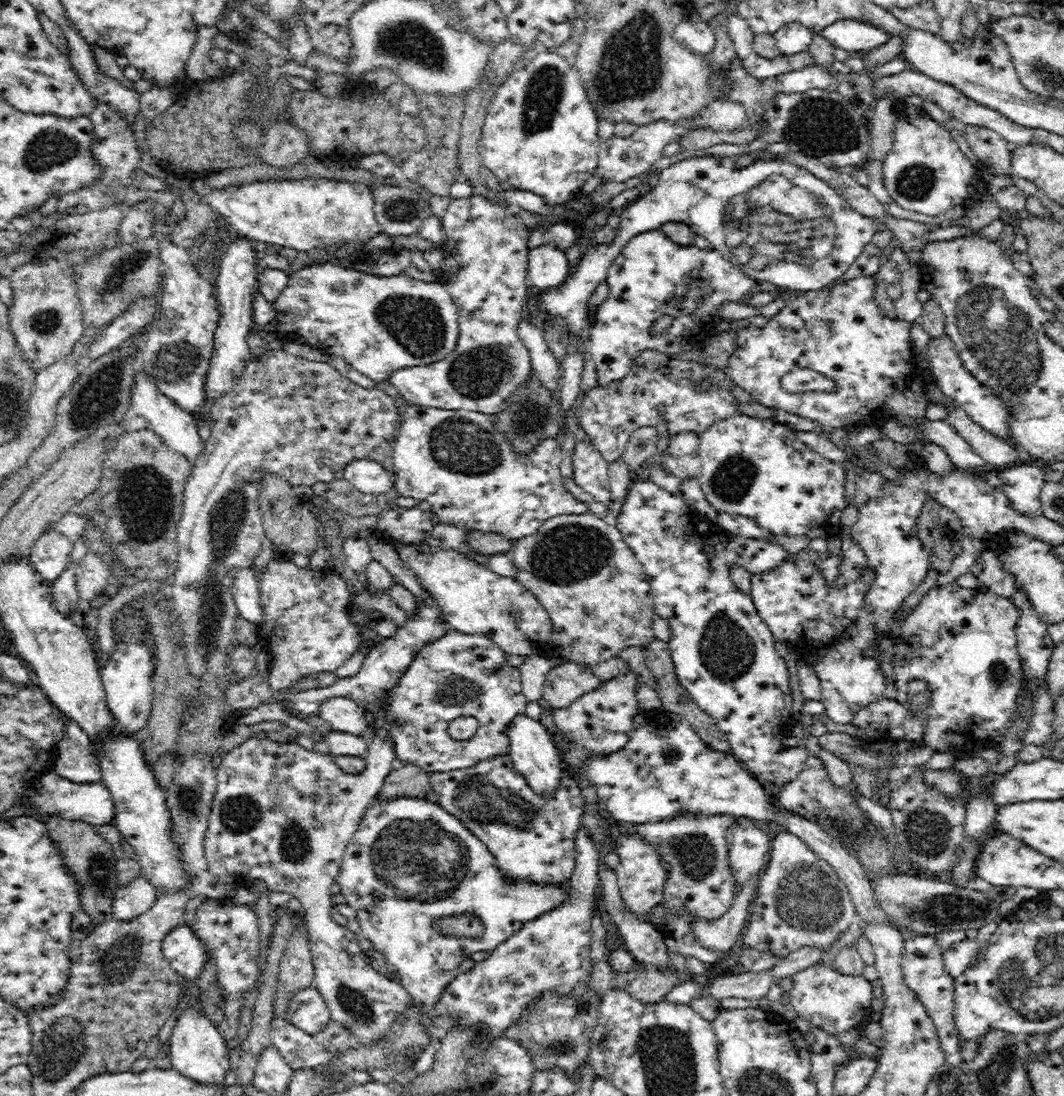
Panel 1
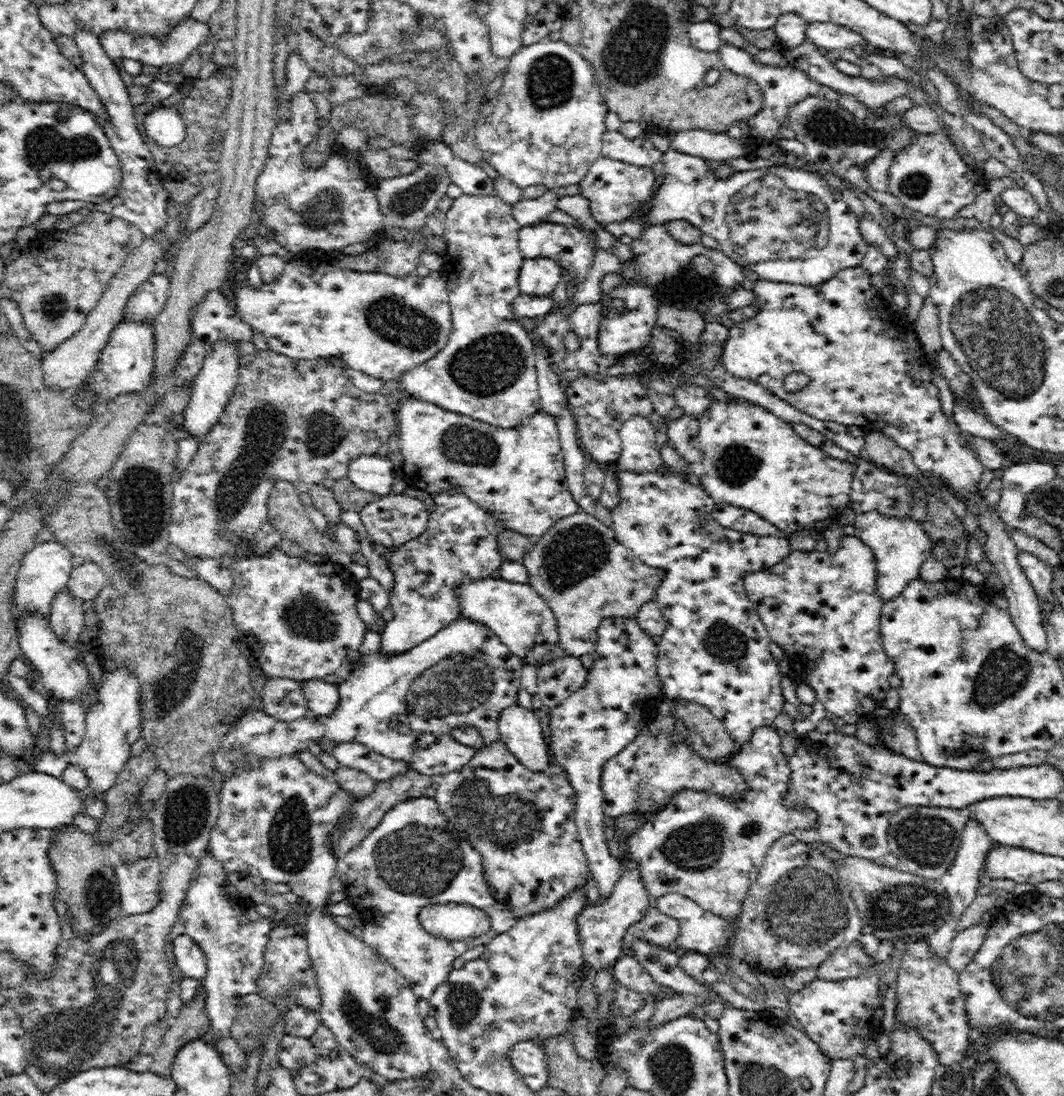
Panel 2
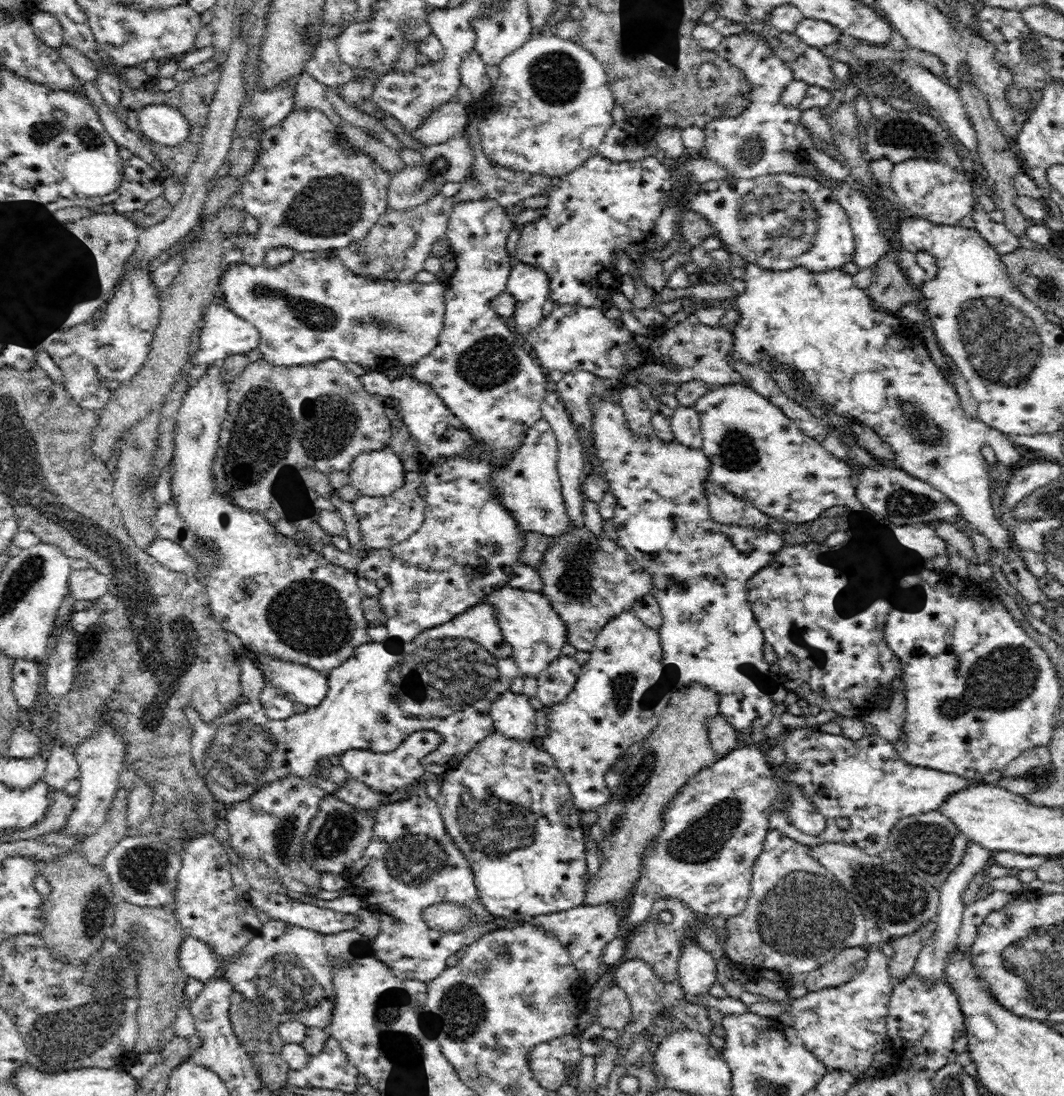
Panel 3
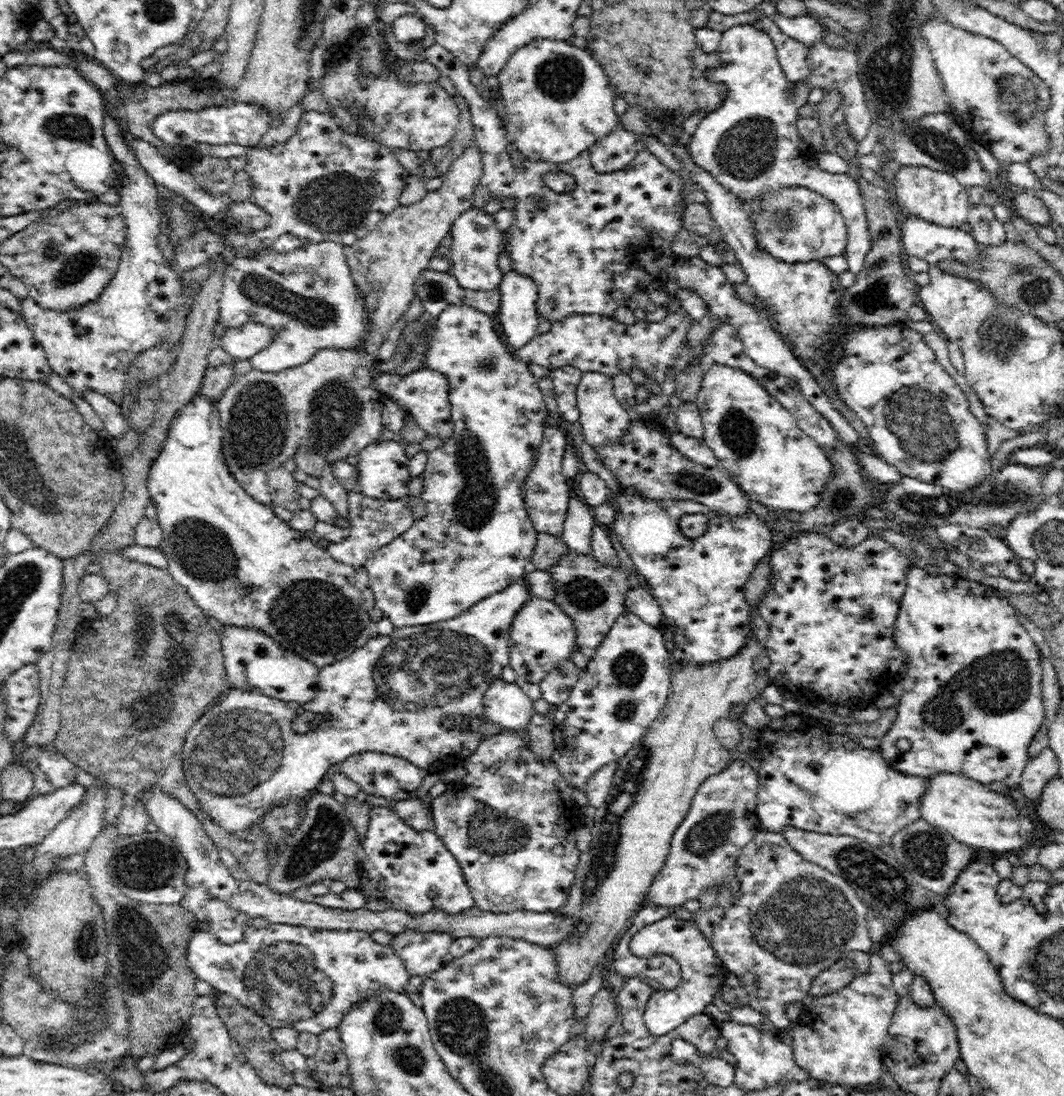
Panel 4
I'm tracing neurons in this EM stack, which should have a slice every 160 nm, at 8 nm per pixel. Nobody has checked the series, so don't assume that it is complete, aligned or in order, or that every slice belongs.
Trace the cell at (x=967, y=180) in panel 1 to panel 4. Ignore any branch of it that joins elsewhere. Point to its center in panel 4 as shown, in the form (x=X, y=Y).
(x=932, y=195)

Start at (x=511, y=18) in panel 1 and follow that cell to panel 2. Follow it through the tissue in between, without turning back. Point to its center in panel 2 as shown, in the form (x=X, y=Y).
(x=548, y=3)

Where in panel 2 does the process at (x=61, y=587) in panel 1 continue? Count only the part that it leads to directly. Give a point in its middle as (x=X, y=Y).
(x=67, y=620)

